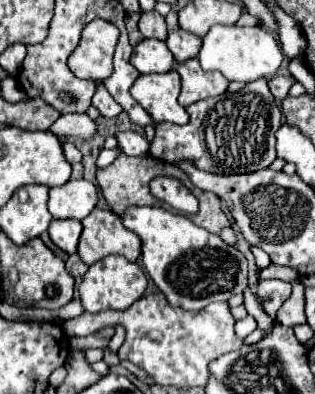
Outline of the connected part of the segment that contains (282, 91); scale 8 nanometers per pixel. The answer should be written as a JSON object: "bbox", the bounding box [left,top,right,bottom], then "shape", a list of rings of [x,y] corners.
{"bbox":[268,76,296,100],"shape":[[[274,76],[268,80],[268,86],[270,86],[270,92],[276,100],[284,100],[288,96],[288,90],[290,86],[294,84],[296,80],[292,76]]]}

